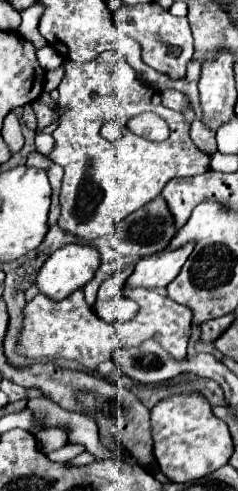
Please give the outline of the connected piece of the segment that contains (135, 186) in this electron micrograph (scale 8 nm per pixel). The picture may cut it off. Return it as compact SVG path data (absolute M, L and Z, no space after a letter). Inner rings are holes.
M106 52L84 64L64 62L64 78L58 86L58 104L66 106L66 112L60 118L60 126L52 132L54 148L48 158L64 170L60 194L62 216L58 224L62 230L84 240L106 236L112 230L112 222L120 222L154 200L168 180L176 176L202 174L210 164L210 156L190 140L190 122L182 118L180 112L166 110L156 90L138 80L128 82L130 86L118 86L116 72L106 72ZM146 110L164 116L170 126L168 140L150 142L126 128L126 122L132 116ZM108 120L120 120L122 136L116 142L108 142L100 136L100 126Z

